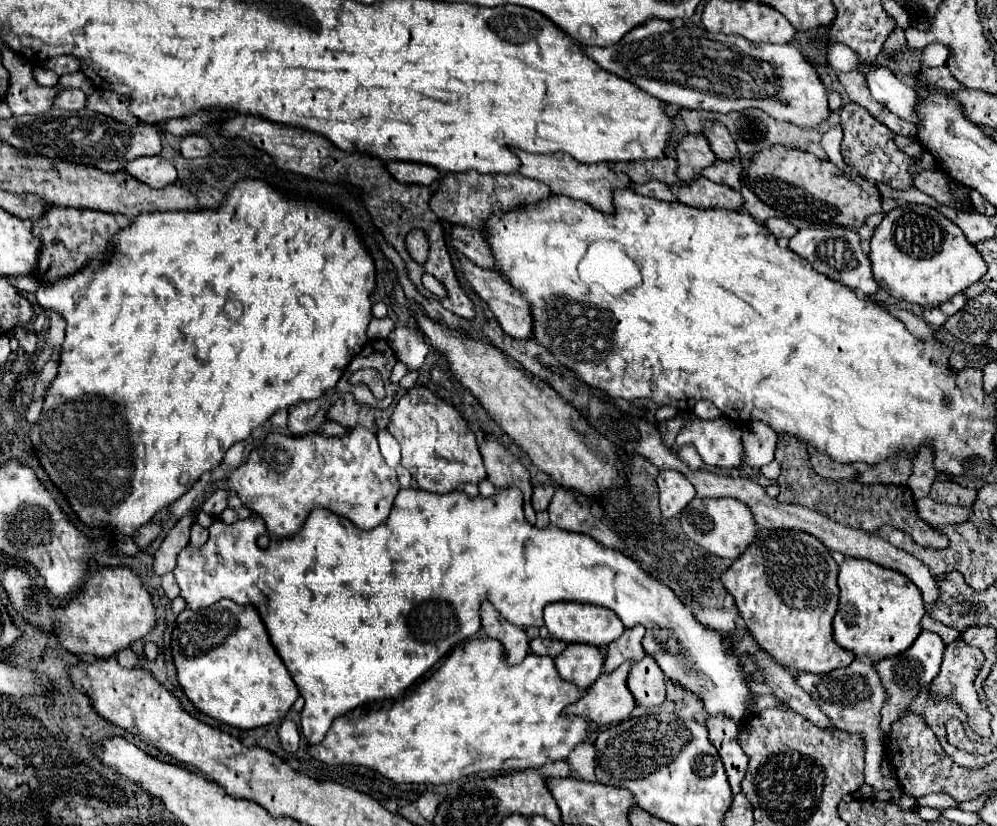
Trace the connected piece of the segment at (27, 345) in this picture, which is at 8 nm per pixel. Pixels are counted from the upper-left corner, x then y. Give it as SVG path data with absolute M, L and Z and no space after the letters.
M15 328L13 330L13 338L19 342L19 346L27 352L27 354L33 354L35 352L35 342L37 342L37 336L35 332L27 332L25 328Z

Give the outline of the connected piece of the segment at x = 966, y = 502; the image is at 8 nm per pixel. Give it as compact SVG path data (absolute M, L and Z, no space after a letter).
M933 482L929 496L935 502L951 504L951 506L973 506L977 492L969 490L957 482Z

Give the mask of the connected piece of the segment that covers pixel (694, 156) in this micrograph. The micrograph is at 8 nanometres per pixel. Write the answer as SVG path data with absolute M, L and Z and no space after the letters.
M687 136L677 146L677 162L679 162L677 176L683 182L691 184L701 176L701 172L707 166L717 162L717 156L703 136Z

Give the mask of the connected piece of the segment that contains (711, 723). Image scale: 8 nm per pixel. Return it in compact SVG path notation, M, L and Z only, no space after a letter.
M711 716L707 720L707 730L711 744L719 750L719 756L725 764L733 796L737 796L747 770L747 754L739 744L739 726L725 716Z

